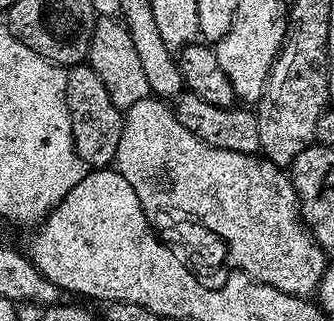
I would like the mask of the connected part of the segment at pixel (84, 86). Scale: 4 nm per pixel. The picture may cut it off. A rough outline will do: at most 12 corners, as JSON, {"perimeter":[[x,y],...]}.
{"perimeter":[[88,63],[67,72],[73,149],[86,166],[114,164],[117,109]]}

